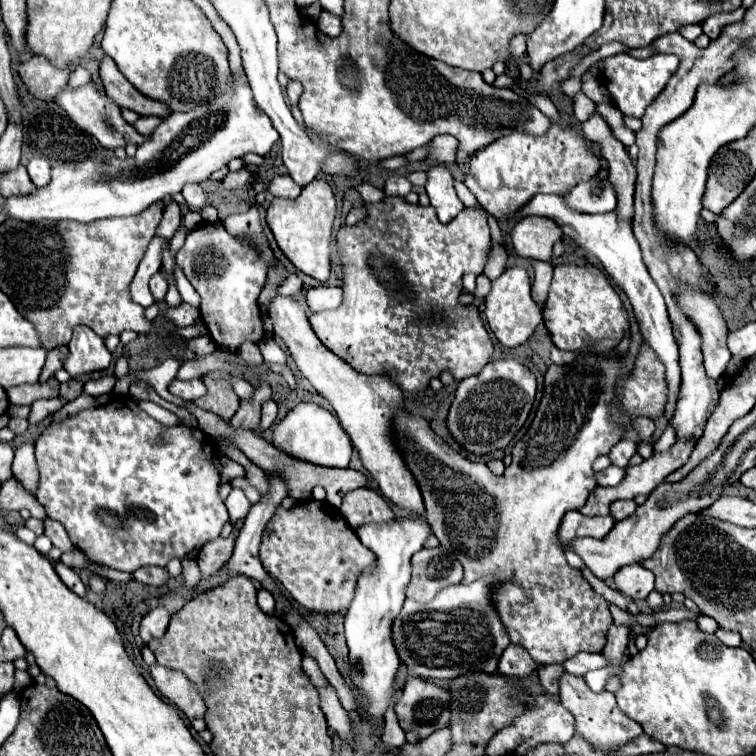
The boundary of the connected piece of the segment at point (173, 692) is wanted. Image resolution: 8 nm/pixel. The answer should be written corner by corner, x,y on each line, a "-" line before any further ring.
154,664
150,668
150,674
160,694
166,696
180,712
184,712
188,720
204,716
206,704
204,700
200,700
200,694
194,692
192,684
188,684
188,678
182,672
168,670
160,664

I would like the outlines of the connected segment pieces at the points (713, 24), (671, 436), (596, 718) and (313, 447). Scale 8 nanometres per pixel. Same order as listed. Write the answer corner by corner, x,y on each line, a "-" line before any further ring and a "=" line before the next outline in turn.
738,8
738,10
734,10
734,12
728,12
728,14
710,16
708,20
704,20
704,24
702,24
702,30
704,30
704,34
706,34
706,36
710,36
710,40
714,40
714,38
718,38
718,34
720,34
722,26
726,26
726,24
732,24
732,22
740,20
740,18
744,16
744,12
746,12
744,8
=
668,426
668,428
666,428
666,432
660,436
660,440
654,444
654,454
660,454
660,452
668,450
674,442
676,442
676,434
674,434
674,432
672,432
672,428
=
562,674
560,678
560,702
564,704
566,710
572,712
572,716
576,718
576,732
582,734
592,748
602,750
602,752
610,752
612,746
620,746
626,744
634,738
638,738
644,730
640,728
638,722
630,720
624,712
620,712
620,708
616,706
616,698
610,692
592,692
582,678
572,676
572,674
=
302,402
294,406
274,426
272,444
298,460
318,464
318,466
328,466
328,468
348,468
350,456
352,456
352,442
344,432
344,428
340,426
338,418
328,410
324,410
322,406
310,404
310,402

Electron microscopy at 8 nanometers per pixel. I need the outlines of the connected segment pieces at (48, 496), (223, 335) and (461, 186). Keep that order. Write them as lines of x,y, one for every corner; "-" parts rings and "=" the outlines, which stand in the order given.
112,400
112,402
108,402
104,406
98,406
98,408
80,410
78,414
66,416
60,422
50,422
42,430
42,434
36,438
34,448
36,448
38,470
40,470
40,484
38,484
36,500
44,506
46,516
50,520
60,522
66,528
72,544
78,550
82,550
84,554
92,556
92,560
96,560
100,564
106,564
110,568
116,568
116,570
122,570
122,572
134,572
134,570
138,570
142,566
162,566
162,568
166,568
166,564
172,558
178,558
178,560
184,560
184,558
196,560
200,548
206,542
218,538
222,526
228,520
228,512
226,512
224,500
218,494
220,476
218,476
218,472
214,468
214,462
212,462
212,458
216,454
214,442
210,444
210,438
202,430
198,430
198,428
190,428
190,426
184,426
184,424
176,424
176,426
168,428
168,426
156,422
154,418
150,418
134,402
132,402
132,408
128,408
124,400
=
220,220
216,224
200,224
188,232
184,246
176,254
176,262
200,294
200,316
218,346
236,354
242,342
258,342
264,336
256,300
266,282
266,264
248,240
230,236
=
455,180
454,187
458,194
458,197
460,198
460,200
462,200
462,203
465,207
474,208
478,204
475,196
468,190
468,188
464,183
462,183
462,181

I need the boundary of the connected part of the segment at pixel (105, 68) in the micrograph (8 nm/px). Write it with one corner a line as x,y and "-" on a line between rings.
104,56
100,62
100,78
104,84
104,92
106,96
118,104
120,108
128,108
134,110
140,116
168,116
168,106
160,104
156,100
146,98
144,94
140,94
126,78
124,74
118,70
116,62
110,56

